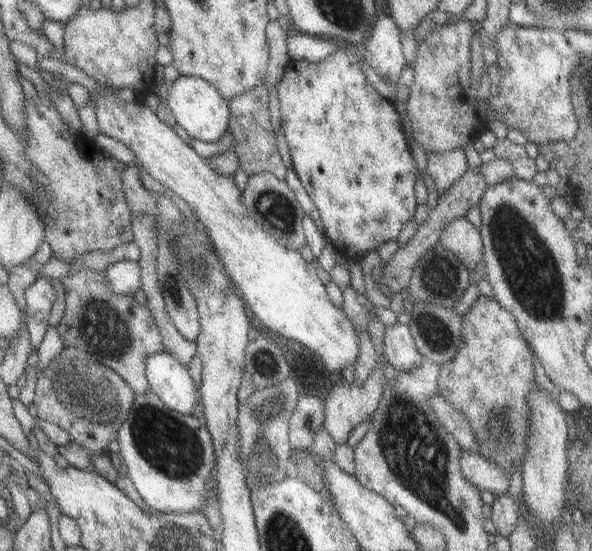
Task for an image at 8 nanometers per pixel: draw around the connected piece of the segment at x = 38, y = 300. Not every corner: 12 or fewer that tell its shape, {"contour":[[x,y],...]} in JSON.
{"contour":[[47,277],[25,289],[24,325],[36,350],[46,331],[55,291]]}

